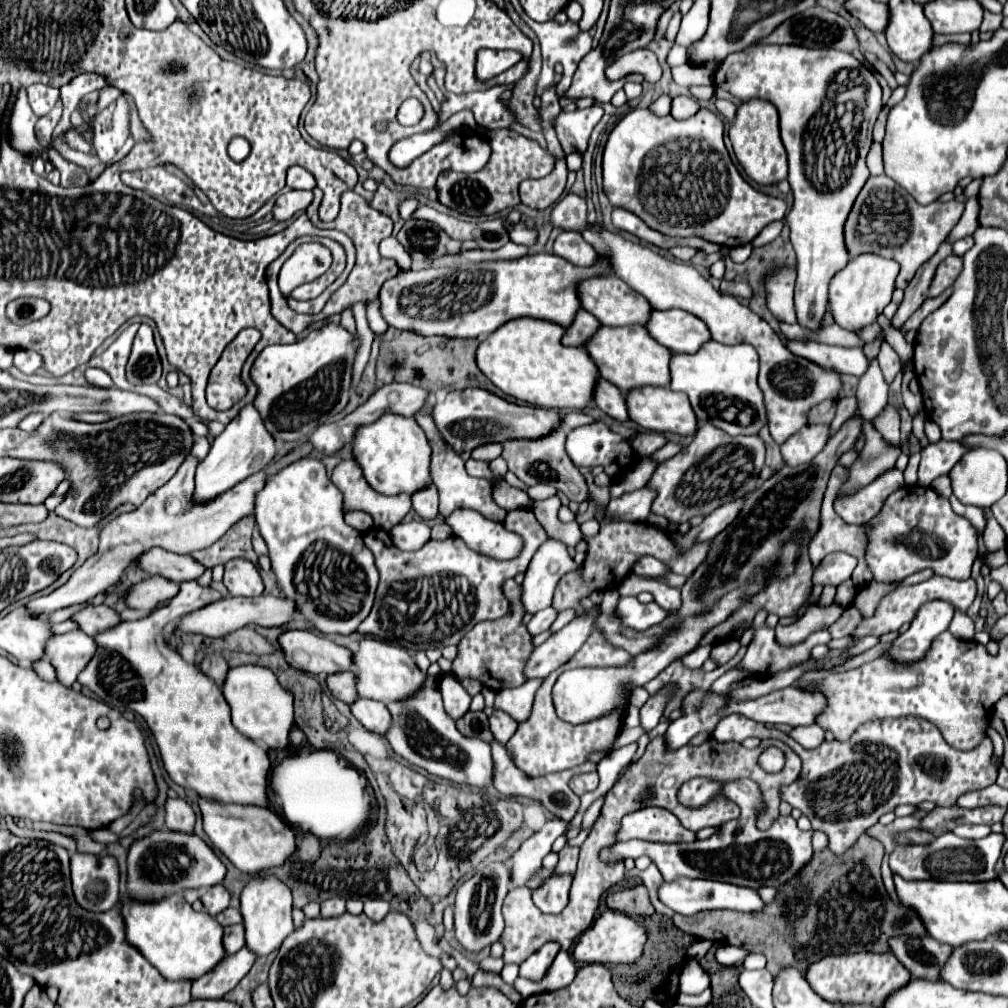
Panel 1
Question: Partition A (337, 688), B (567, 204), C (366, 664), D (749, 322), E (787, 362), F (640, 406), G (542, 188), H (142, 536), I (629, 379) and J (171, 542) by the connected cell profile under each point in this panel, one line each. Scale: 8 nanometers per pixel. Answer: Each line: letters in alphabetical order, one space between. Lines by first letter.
A
B
C
D E
F
G
H J
I

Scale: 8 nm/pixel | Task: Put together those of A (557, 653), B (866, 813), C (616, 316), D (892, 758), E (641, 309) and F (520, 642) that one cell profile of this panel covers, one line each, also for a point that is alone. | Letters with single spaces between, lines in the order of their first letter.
A
B D
C E
F

